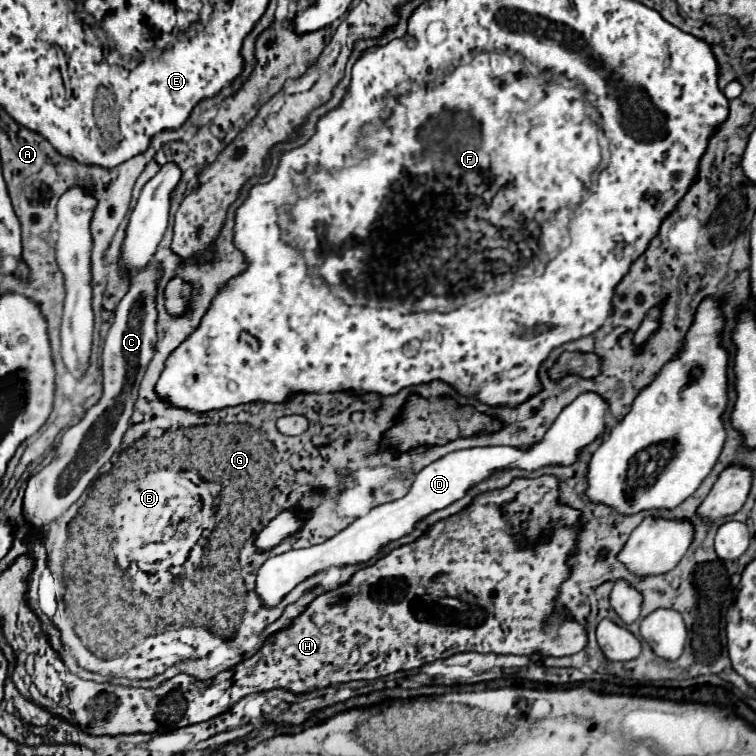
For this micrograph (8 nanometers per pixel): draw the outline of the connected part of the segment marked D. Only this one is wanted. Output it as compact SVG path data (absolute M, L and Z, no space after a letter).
M582 392L572 404L568 404L560 416L554 420L554 424L548 428L544 438L530 448L514 448L514 446L484 446L484 448L466 448L450 452L436 462L428 464L418 472L418 478L414 480L410 492L394 502L374 506L366 516L360 516L354 520L348 528L344 528L334 538L326 540L324 544L302 548L302 550L288 550L280 556L270 556L256 576L256 594L262 600L264 608L274 608L292 588L296 588L306 578L330 568L330 566L354 566L354 564L366 564L370 558L374 558L384 546L390 542L414 532L414 526L420 524L426 516L430 516L436 510L442 510L450 506L452 502L466 496L466 492L480 482L494 476L494 472L502 470L540 470L542 466L572 466L580 452L592 444L598 436L606 430L606 414L610 410L610 404L606 398L602 398L596 392Z

